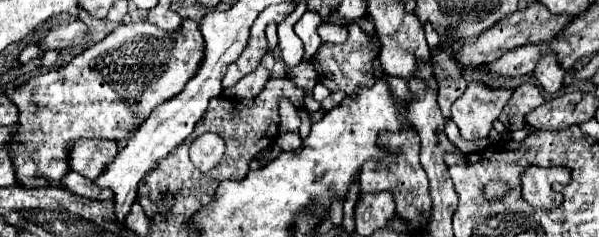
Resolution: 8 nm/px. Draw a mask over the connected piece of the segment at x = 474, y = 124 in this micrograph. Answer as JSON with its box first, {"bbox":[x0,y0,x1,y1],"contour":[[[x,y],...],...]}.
{"bbox":[451,81,513,141],"contour":[[[471,81],[465,89],[465,93],[453,103],[451,107],[451,115],[455,125],[459,127],[459,133],[463,139],[473,141],[473,139],[485,139],[493,127],[493,121],[499,119],[503,107],[507,105],[507,101],[511,99],[513,89],[489,89],[485,83],[481,81]]]}

